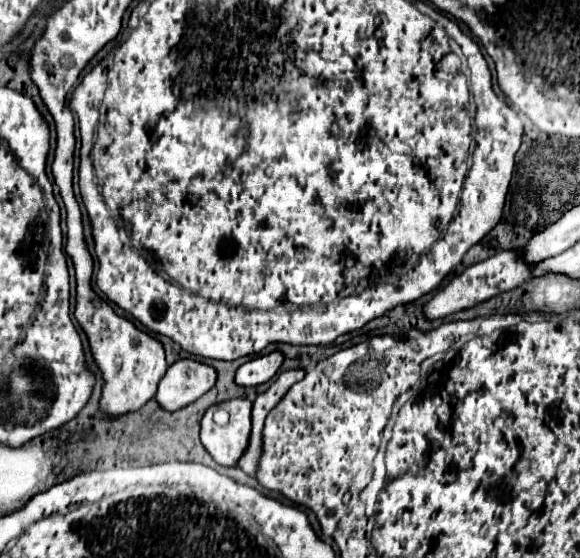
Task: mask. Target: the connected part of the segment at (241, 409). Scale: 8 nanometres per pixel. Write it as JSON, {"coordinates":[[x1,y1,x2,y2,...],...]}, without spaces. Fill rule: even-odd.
{"coordinates":[[234,398,220,404,214,404,206,410,200,420,200,440,208,454,222,466,236,466,236,458,244,454,244,446,248,446,250,434,250,410,252,402,246,398],[224,408,230,414,226,426,218,426,212,420,212,414]]}

